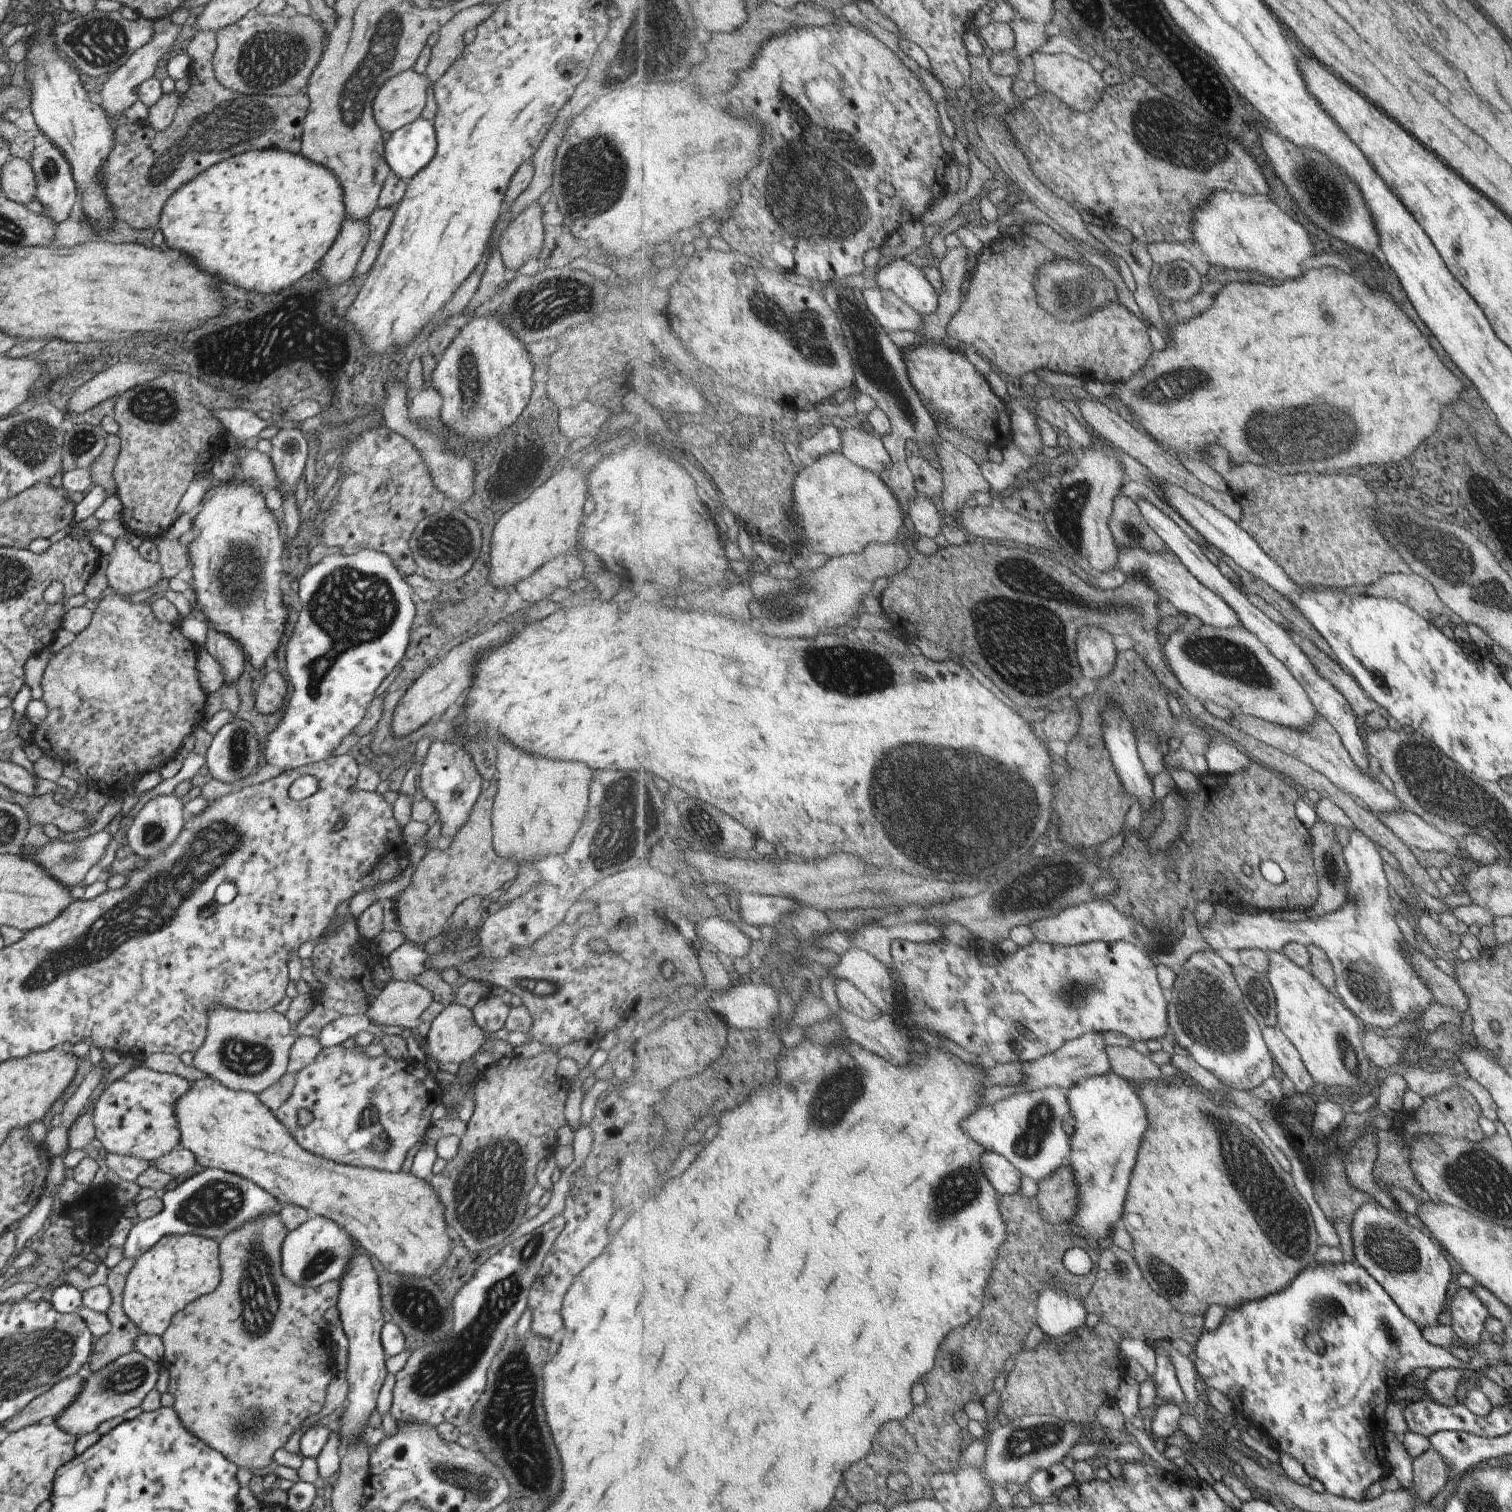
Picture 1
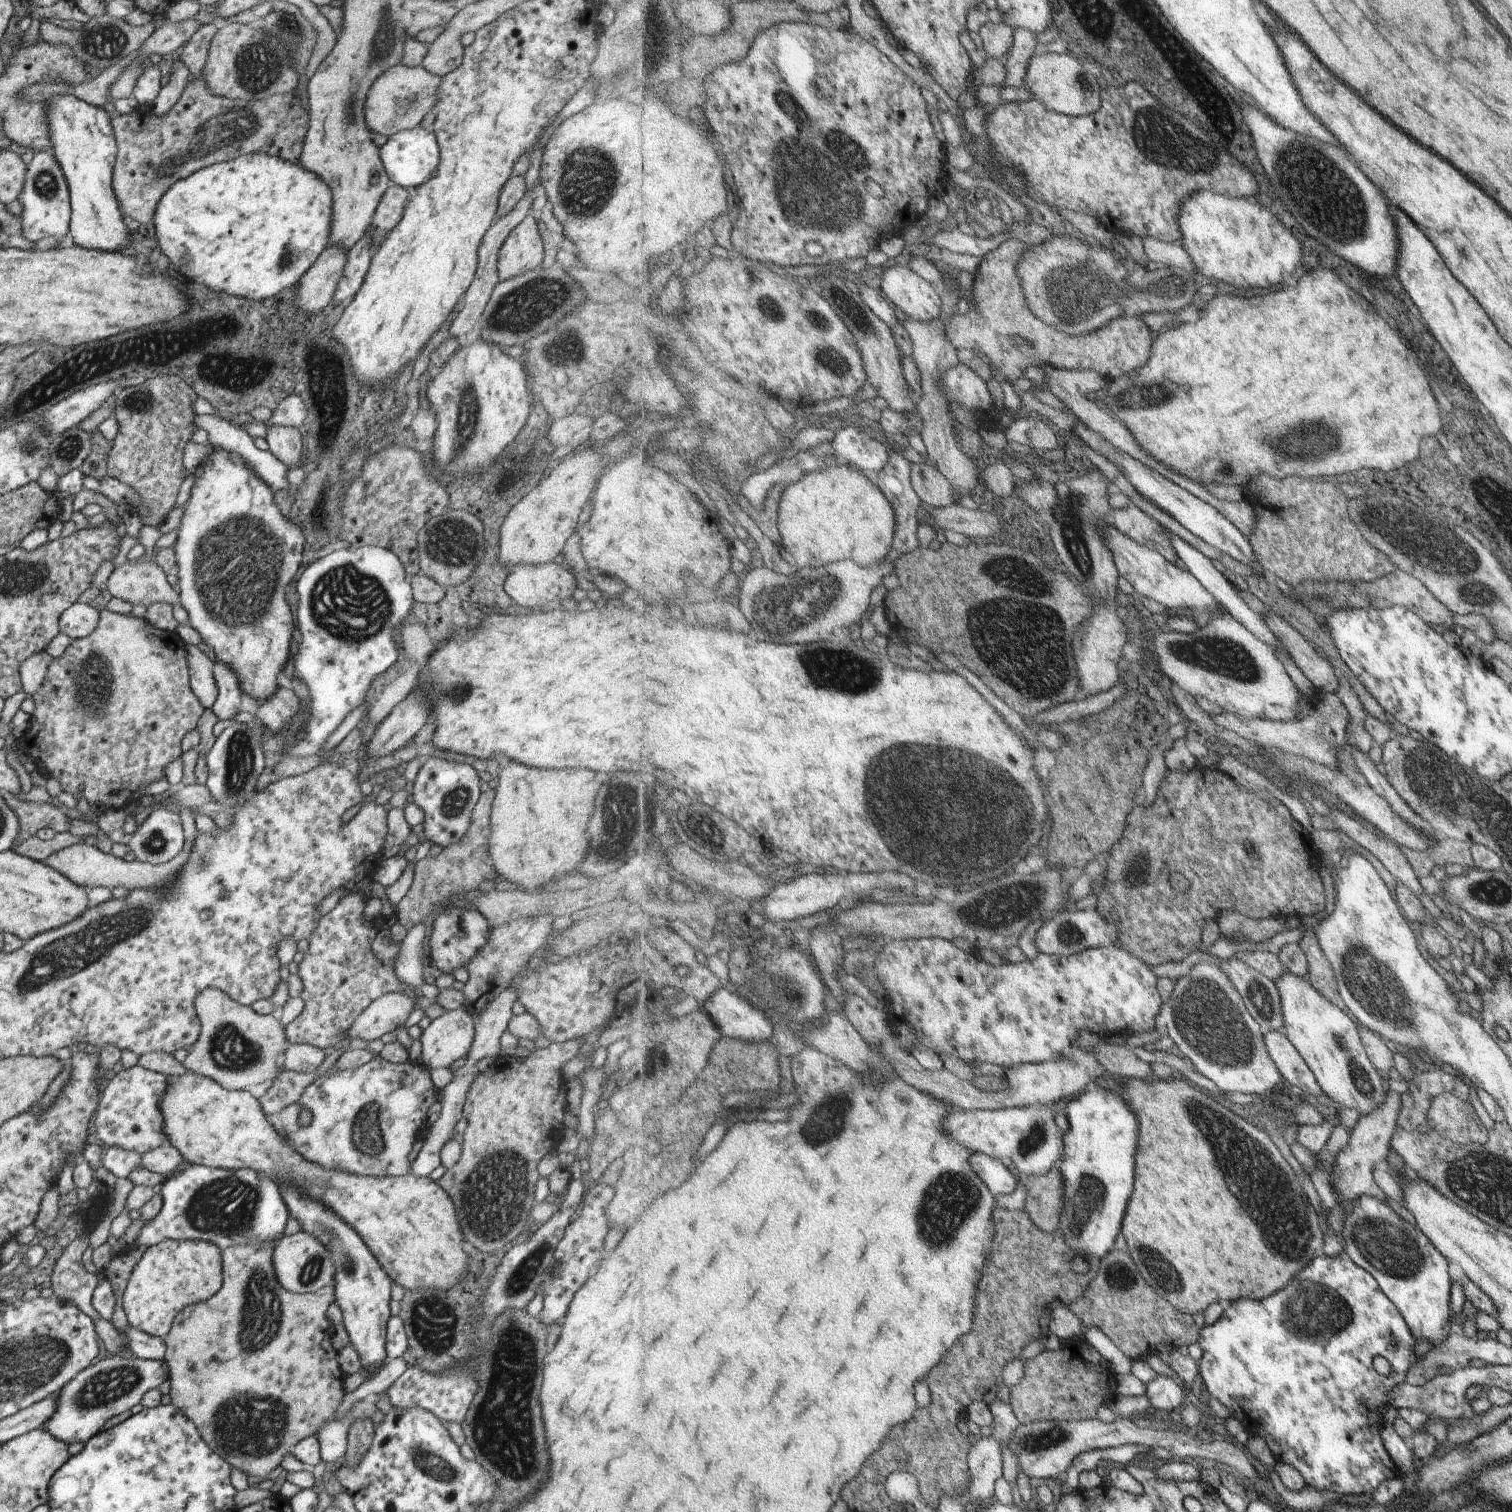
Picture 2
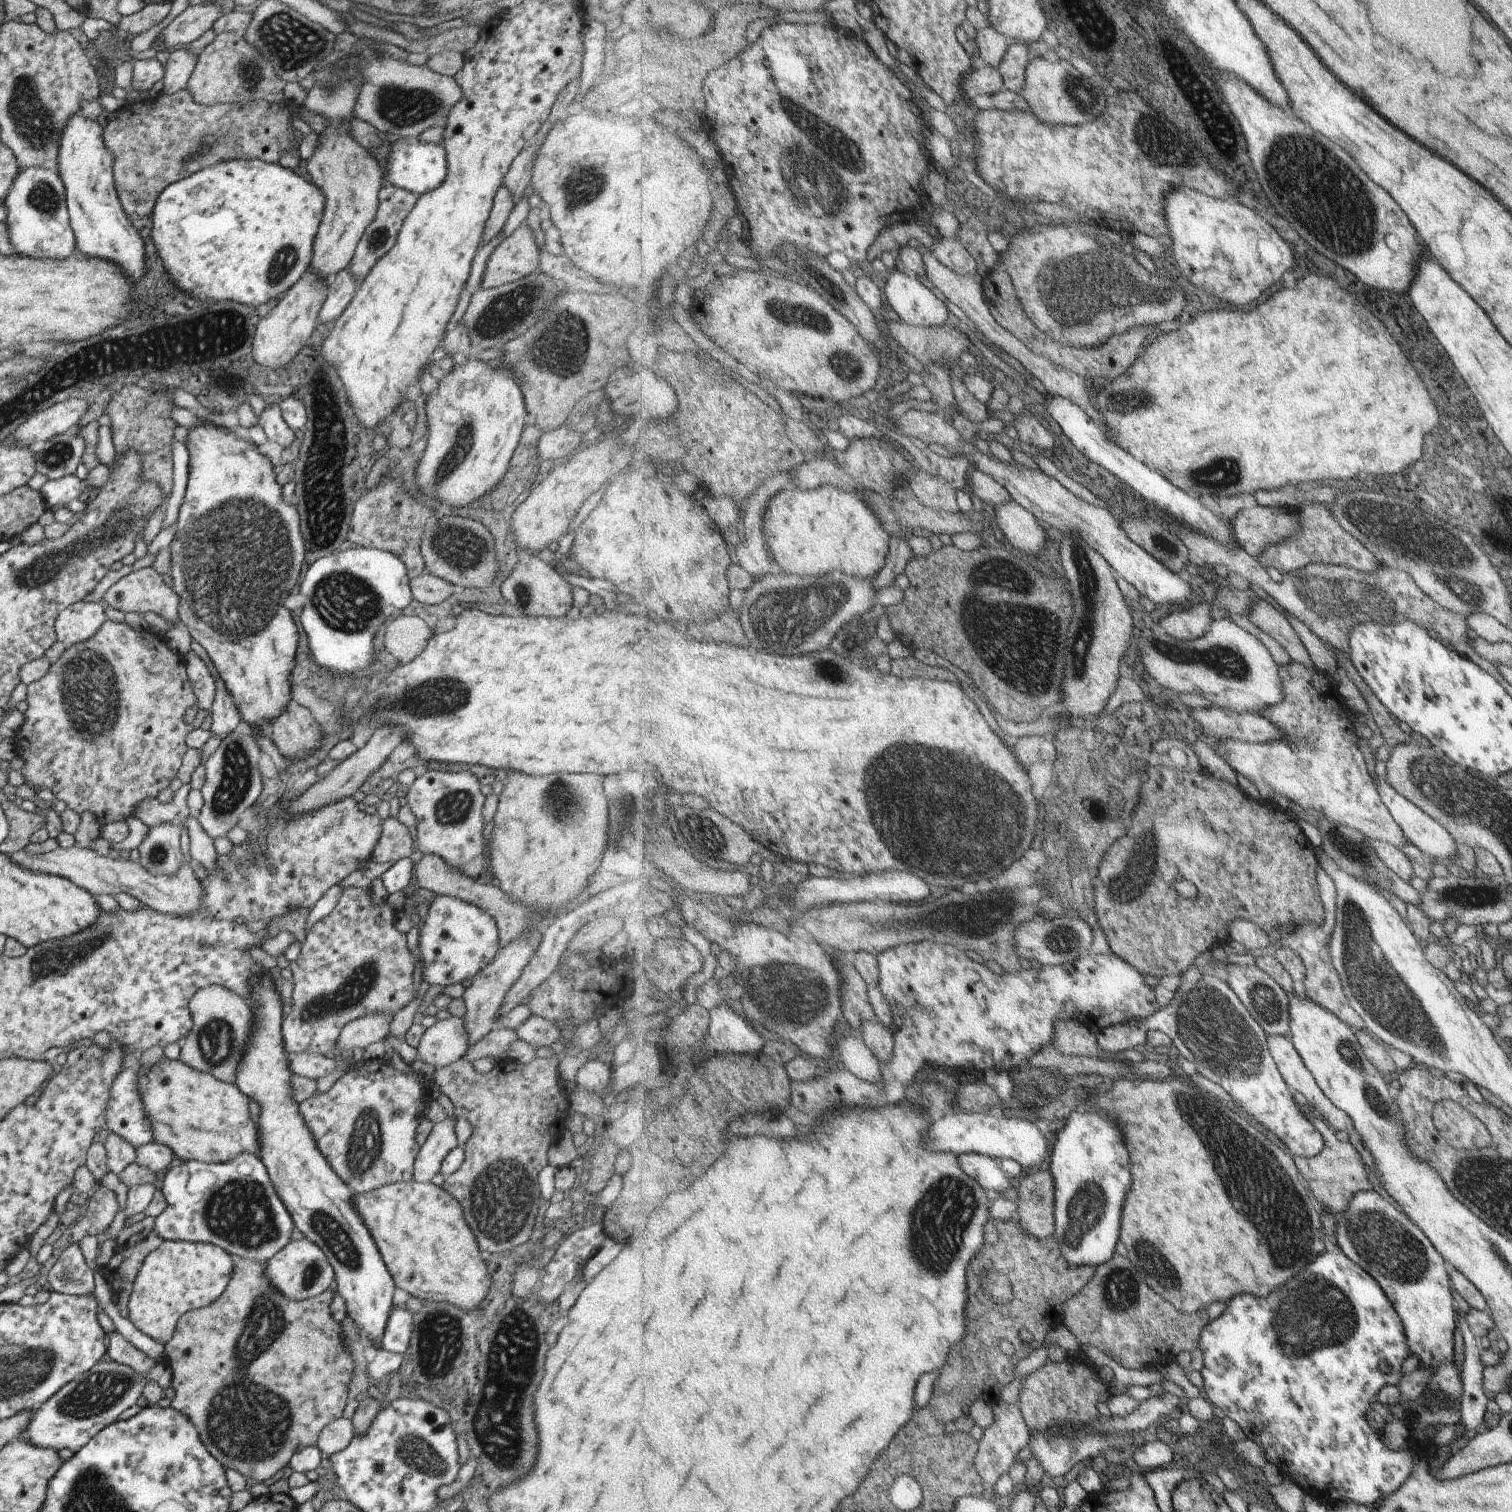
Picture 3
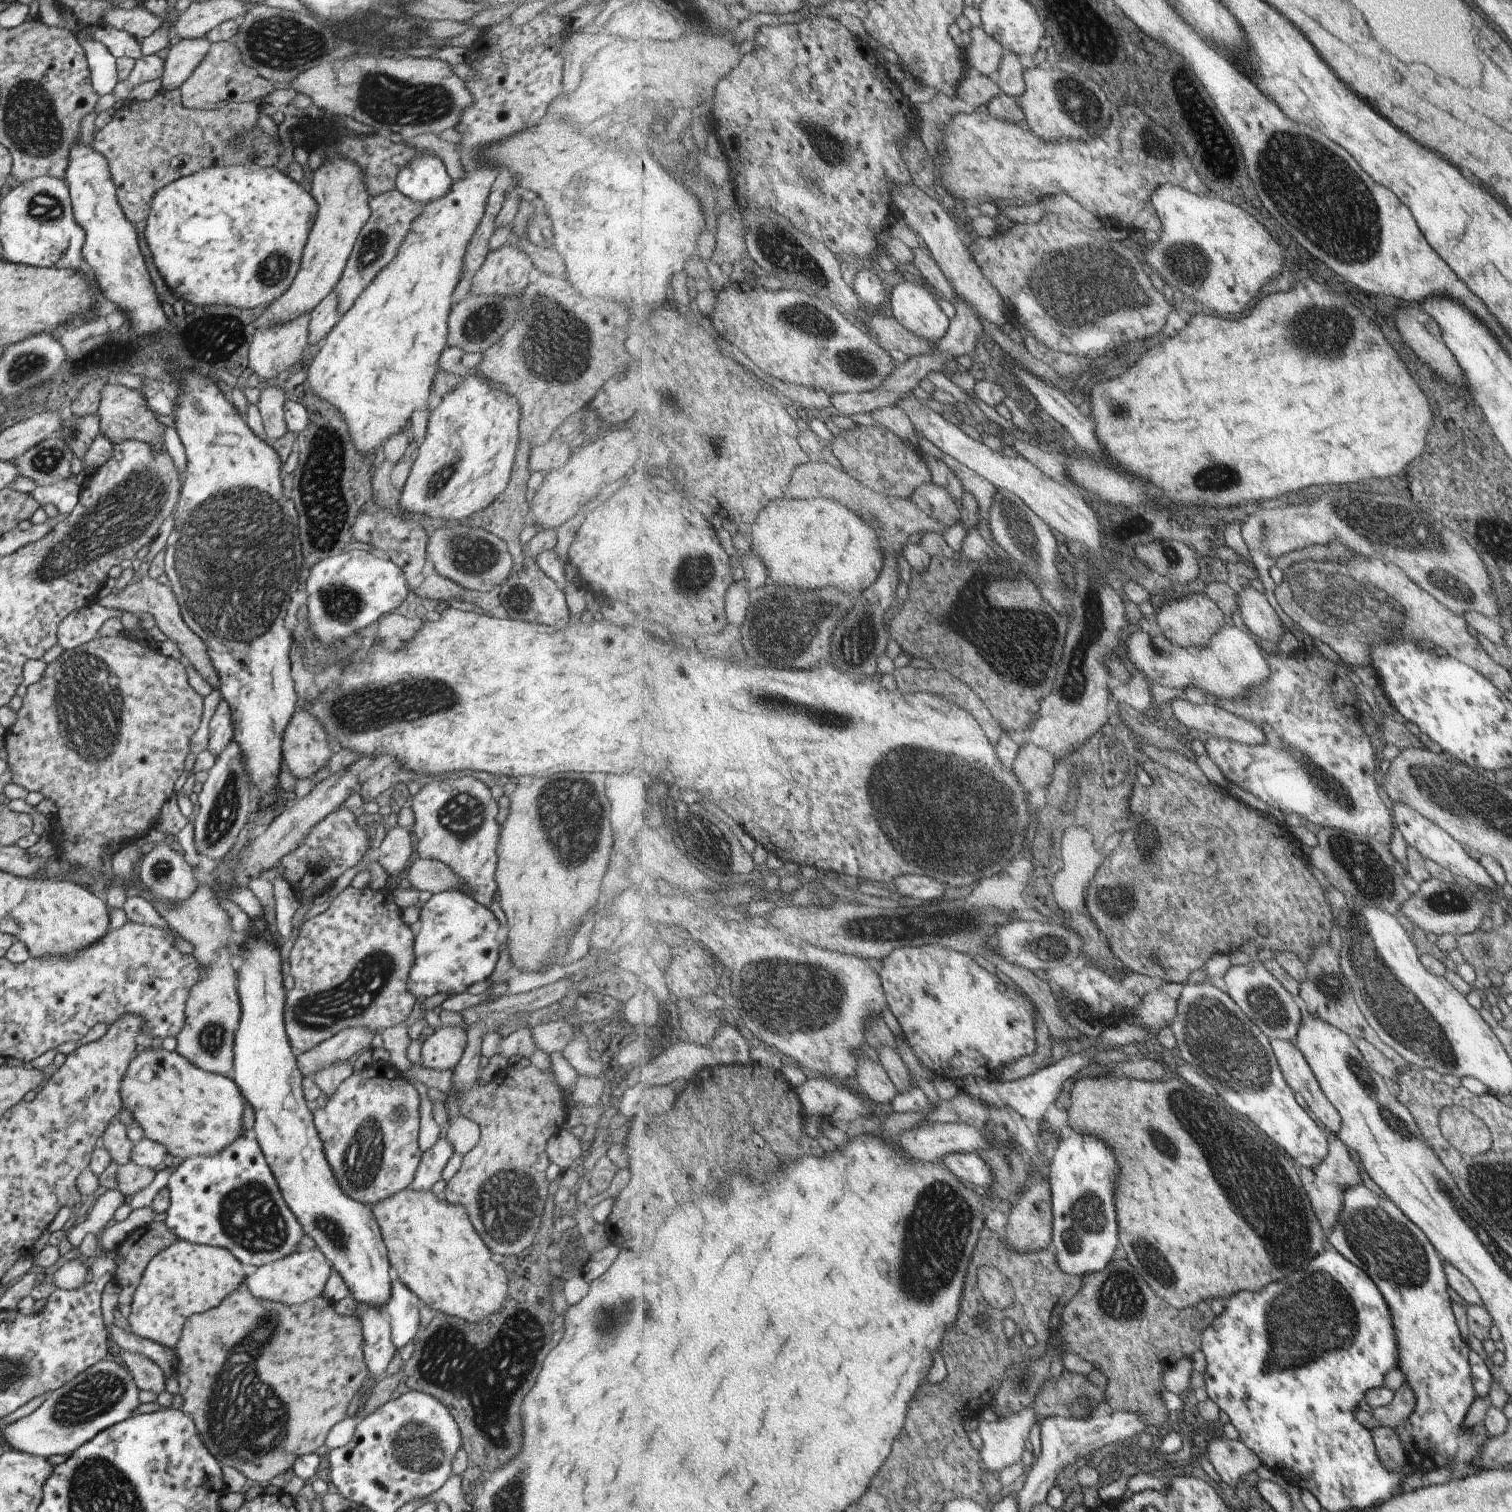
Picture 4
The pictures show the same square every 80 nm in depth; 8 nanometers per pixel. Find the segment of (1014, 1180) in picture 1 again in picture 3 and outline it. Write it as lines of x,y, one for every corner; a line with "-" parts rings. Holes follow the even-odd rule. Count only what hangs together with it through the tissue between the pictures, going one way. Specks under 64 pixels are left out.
967,1153
961,1156
964,1170
976,1178
986,1190
995,1190
1003,1194
1011,1186
1008,1174
1002,1170
1001,1162
979,1153

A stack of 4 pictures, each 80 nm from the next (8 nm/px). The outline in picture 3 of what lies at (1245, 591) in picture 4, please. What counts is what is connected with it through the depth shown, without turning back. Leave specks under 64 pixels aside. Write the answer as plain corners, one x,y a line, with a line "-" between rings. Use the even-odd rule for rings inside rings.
1256,599
1252,606
1252,616
1248,618
1264,633
1276,639
1288,651
1293,662
1304,664
1318,671
1302,643
1302,638
1298,636
1290,620
1274,604
1270,604
1268,600

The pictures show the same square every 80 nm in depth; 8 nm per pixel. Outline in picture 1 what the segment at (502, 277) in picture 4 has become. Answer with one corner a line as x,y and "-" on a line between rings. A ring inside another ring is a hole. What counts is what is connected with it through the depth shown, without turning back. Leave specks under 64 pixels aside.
538,200
532,206
514,216
499,239
499,252
505,269
510,275
532,258
538,258
544,244
545,228
542,222
544,210

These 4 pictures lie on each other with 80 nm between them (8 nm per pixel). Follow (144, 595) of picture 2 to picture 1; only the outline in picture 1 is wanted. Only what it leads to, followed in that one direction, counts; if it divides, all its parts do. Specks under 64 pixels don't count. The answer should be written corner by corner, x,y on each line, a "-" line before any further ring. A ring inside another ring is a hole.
126,536
117,538
115,541
113,557
108,568
106,568
106,575
108,576
108,589
112,589
120,595
144,592
163,579
160,564
144,560
139,551
128,542

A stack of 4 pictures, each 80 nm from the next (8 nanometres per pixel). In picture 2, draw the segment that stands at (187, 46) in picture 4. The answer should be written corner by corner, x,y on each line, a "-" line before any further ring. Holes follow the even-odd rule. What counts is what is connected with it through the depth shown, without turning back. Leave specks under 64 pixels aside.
176,56
174,64
172,64
170,82
161,88
158,97
151,103
154,116
164,116
172,110
172,106
180,100
180,96
186,89
189,75
190,72
186,68
186,64

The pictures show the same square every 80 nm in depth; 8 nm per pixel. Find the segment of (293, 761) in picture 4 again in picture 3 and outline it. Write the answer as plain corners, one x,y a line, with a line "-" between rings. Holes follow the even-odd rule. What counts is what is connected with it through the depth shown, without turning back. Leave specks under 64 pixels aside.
292,697
284,712
278,718
268,720
265,728
280,754
289,760
306,759
318,752
324,738
314,714

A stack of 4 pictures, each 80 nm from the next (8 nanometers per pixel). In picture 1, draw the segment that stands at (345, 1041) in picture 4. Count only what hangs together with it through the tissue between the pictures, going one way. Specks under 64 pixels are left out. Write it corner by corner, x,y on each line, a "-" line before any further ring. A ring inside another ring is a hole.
391,981
376,996
365,1013
376,1026
375,1034
395,1031
401,1025
415,1023
434,1002
434,992
415,981

